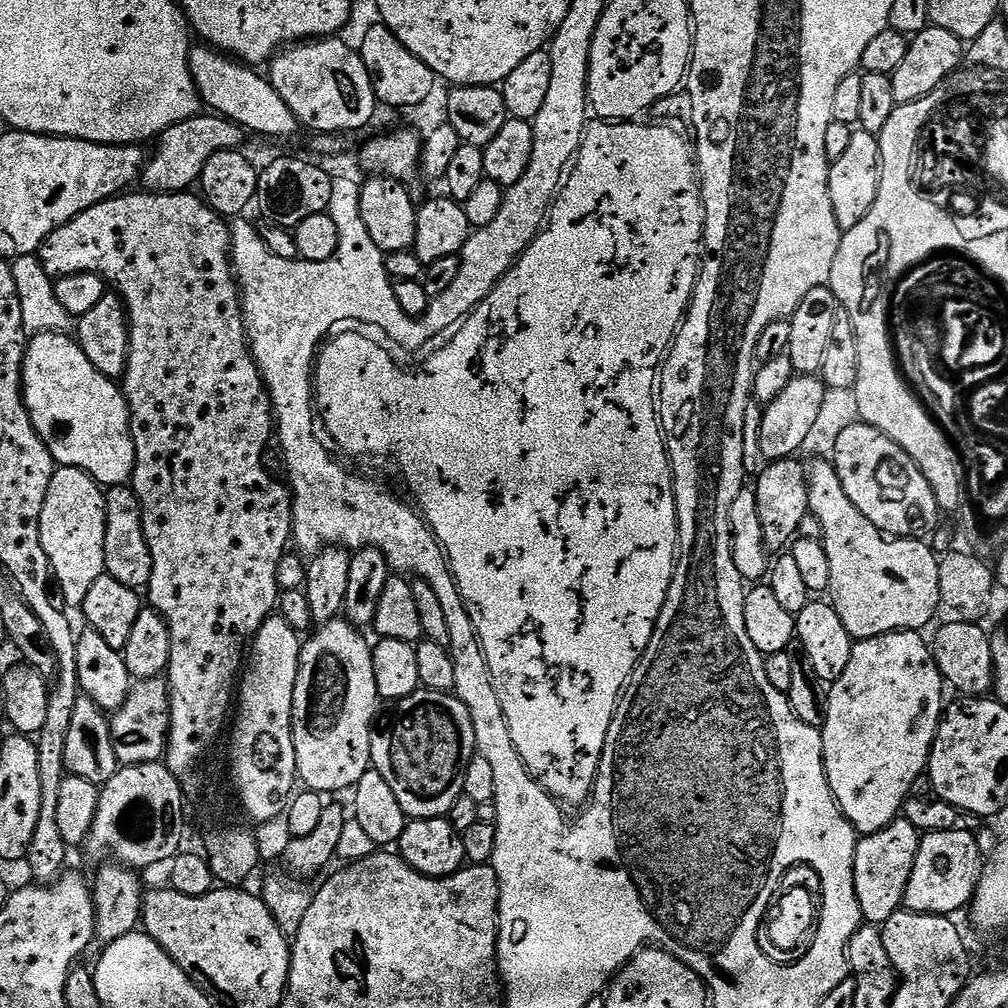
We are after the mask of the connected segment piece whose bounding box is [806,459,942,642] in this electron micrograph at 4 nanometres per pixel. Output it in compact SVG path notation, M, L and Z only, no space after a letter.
M831 459L807 461L806 471L808 473L808 510L814 514L814 518L818 518L818 522L822 522L822 534L824 535L822 543L830 558L830 603L836 609L838 618L842 618L842 626L846 626L846 630L852 636L853 641L863 642L875 636L885 636L888 632L924 630L924 627L935 618L936 611L941 611L942 608L939 596L940 561L937 554L932 553L931 546L924 544L928 542L923 539L889 538L885 533L878 531L874 522L870 522L870 518L866 518L862 514L862 510L858 510L858 506L854 506L854 502L850 502L850 498L846 498L846 490L842 490L842 482L836 473L836 465Z

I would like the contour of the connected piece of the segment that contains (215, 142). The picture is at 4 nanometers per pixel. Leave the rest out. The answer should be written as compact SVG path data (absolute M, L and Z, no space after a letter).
M197 114L187 118L180 119L177 124L170 126L161 132L155 141L156 153L147 157L142 173L142 184L149 192L188 192L189 189L199 181L202 170L206 166L206 162L219 152L231 152L241 147L240 143L246 139L246 133L239 124L228 120L225 116L219 114Z

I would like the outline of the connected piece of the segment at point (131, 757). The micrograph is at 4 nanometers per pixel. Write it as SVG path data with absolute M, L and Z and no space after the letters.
M154 676L136 680L126 694L126 702L116 712L111 713L110 725L114 754L120 759L121 765L155 764L163 761L170 726L170 694L167 679L164 676Z

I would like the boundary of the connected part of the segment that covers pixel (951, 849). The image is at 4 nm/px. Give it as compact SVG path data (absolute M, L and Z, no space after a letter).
M957 828L921 835L918 858L914 858L914 870L910 870L910 882L906 882L903 907L907 911L952 916L971 905L985 862L976 835L975 831Z

